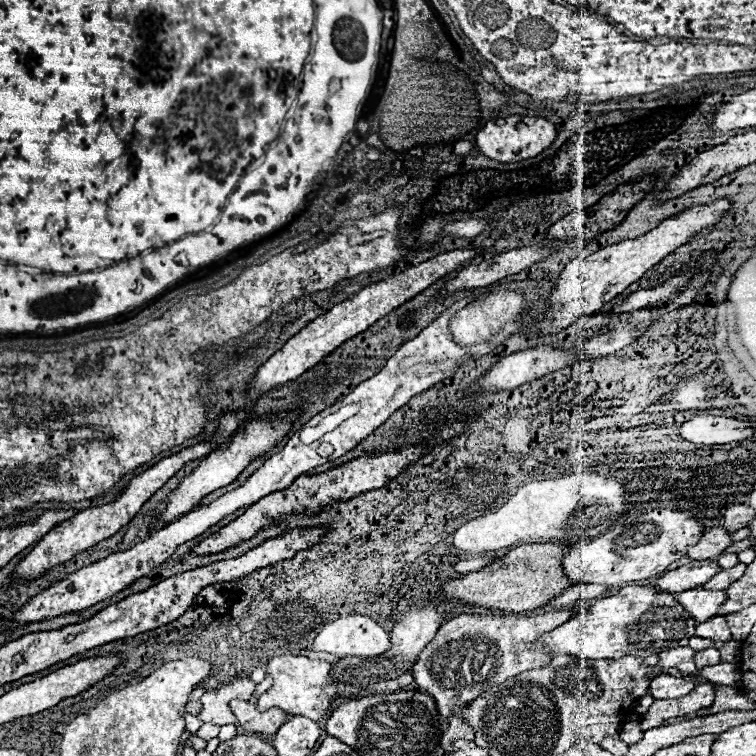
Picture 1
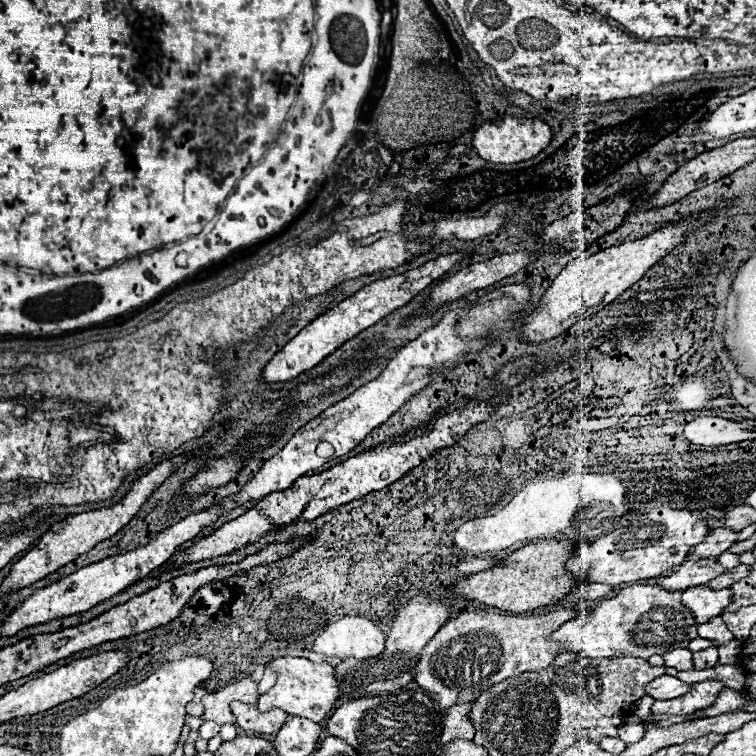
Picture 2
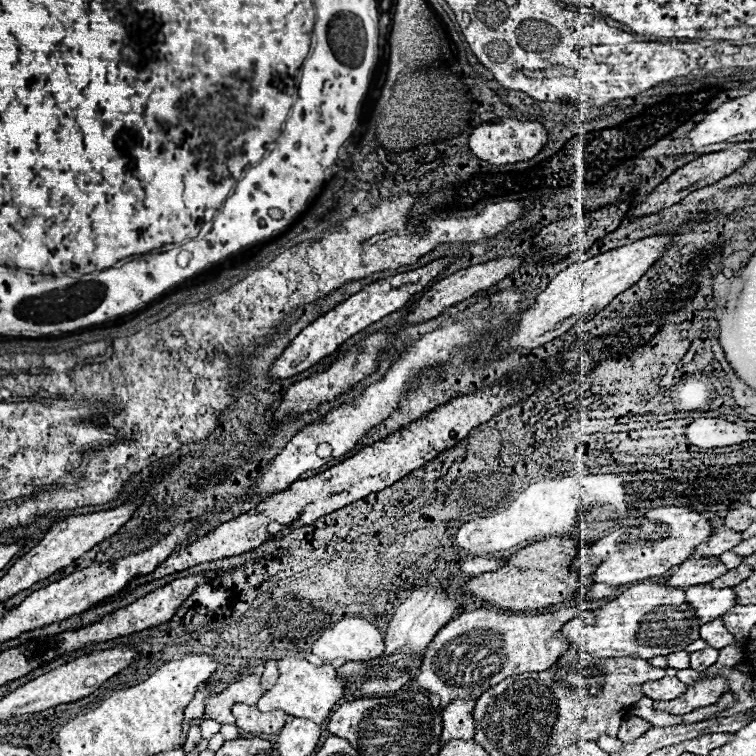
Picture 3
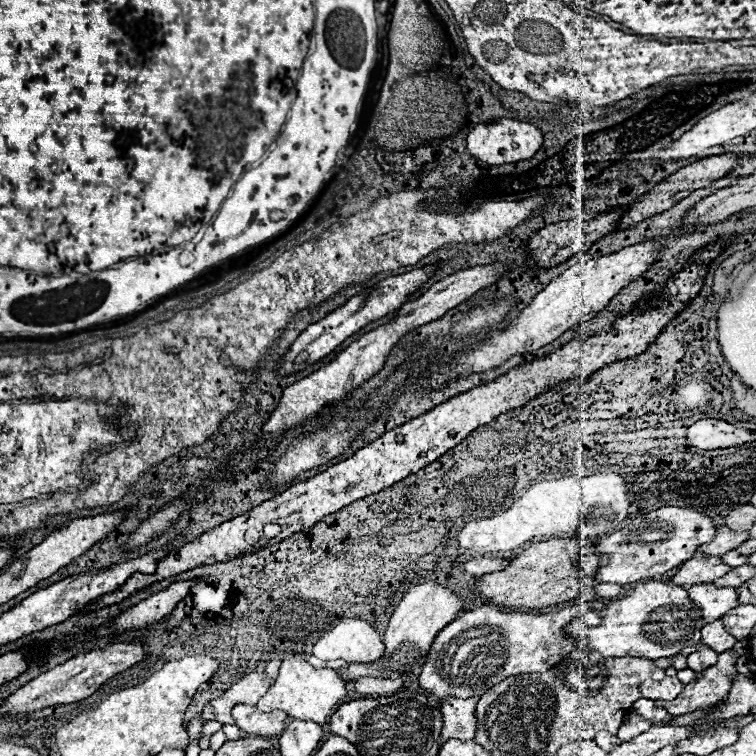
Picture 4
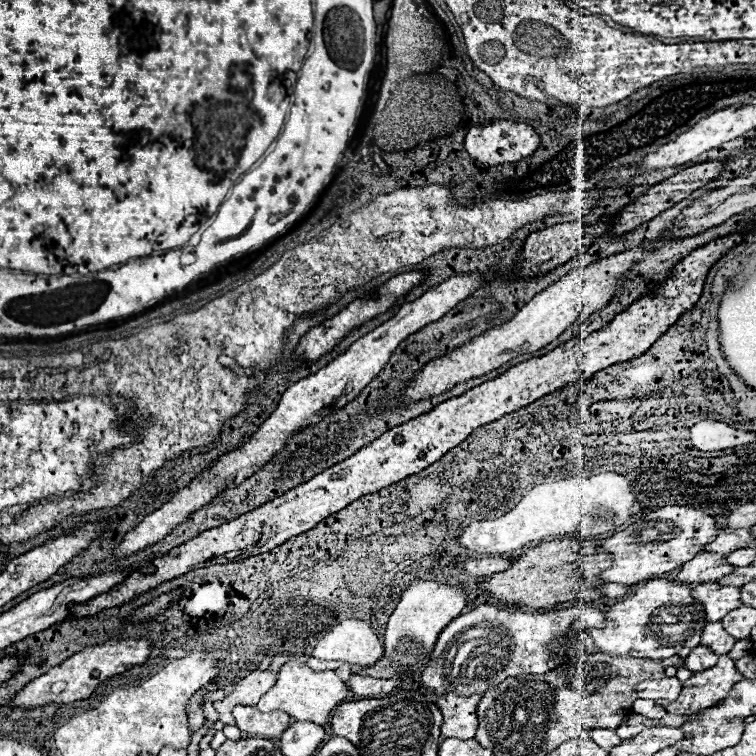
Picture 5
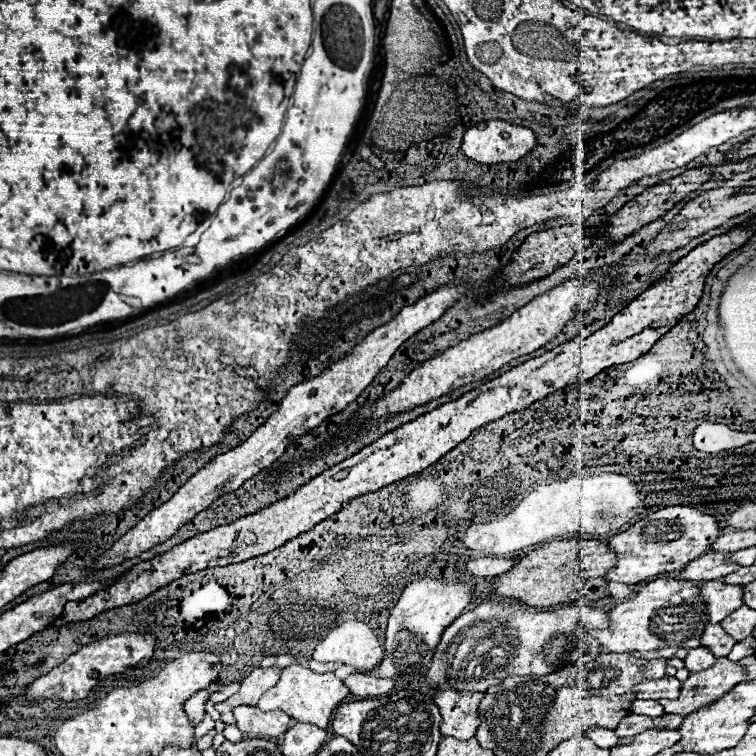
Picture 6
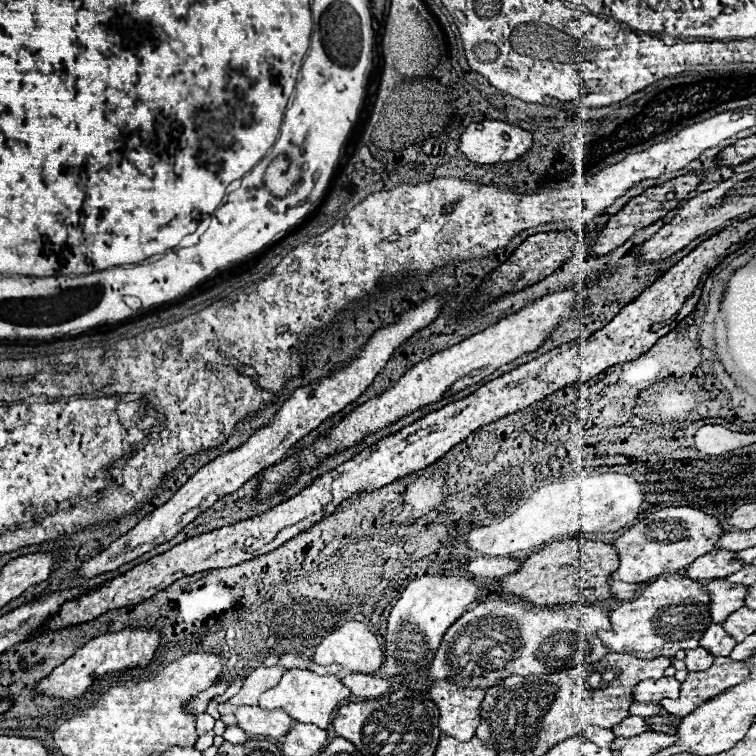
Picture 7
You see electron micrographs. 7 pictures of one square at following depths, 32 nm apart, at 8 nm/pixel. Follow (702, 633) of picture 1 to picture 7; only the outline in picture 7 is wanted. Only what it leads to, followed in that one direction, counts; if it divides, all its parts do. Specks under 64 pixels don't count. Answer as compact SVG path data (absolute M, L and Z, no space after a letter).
M710 624L700 638L700 646L704 646L712 656L728 656L736 646L736 640L728 636L720 624Z

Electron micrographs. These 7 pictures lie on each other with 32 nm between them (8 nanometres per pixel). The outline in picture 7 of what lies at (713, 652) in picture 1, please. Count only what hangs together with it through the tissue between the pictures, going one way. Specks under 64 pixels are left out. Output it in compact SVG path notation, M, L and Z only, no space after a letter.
M694 648L694 650L686 650L686 668L692 670L706 670L708 666L712 666L714 656L708 654L708 650L704 648Z

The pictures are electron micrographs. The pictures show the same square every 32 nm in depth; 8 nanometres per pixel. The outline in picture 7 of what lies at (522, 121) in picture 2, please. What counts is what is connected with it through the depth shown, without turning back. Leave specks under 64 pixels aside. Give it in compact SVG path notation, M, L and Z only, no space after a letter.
M484 120L470 124L460 140L462 154L478 164L512 162L526 154L532 146L532 134L524 128L510 126L500 120Z

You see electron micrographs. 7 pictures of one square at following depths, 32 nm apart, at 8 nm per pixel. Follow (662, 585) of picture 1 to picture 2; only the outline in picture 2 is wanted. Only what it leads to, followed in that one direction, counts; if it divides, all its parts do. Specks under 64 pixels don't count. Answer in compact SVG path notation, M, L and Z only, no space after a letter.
M702 558L702 560L686 560L678 566L676 572L664 576L658 584L664 590L688 590L692 586L700 586L722 574L726 568L718 564L716 558Z

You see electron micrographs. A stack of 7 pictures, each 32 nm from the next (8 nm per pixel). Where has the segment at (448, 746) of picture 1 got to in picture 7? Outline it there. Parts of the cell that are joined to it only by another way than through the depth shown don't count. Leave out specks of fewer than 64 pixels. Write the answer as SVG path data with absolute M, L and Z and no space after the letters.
M432 682L430 684L430 700L436 702L440 710L440 730L446 736L456 736L458 740L470 740L476 734L480 724L480 702L484 700L486 690L462 690L452 682Z

